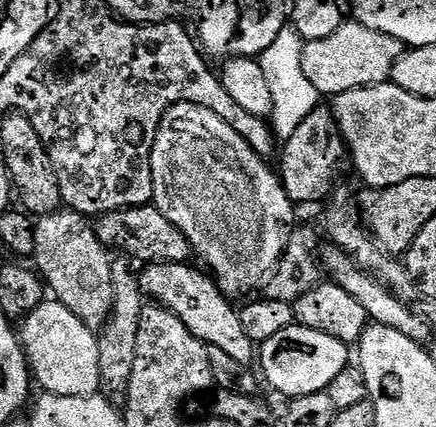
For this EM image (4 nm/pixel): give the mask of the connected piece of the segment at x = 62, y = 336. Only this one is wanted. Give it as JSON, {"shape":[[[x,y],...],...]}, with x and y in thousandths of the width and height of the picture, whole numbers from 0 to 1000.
{"shape":[[[103,705],[78,731],[48,749],[46,801],[60,827],[60,845],[80,899],[96,904],[108,925],[138,930],[202,930],[222,925],[229,916],[229,817],[225,787],[202,763],[193,761],[174,733],[147,724],[128,705]]]}

